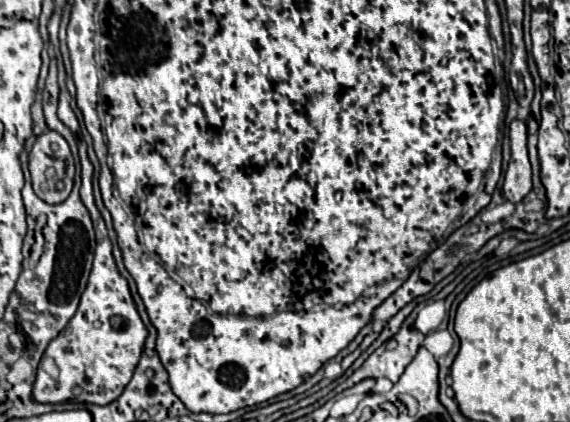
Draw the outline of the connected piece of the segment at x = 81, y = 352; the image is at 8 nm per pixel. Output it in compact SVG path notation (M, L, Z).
M102 238L96 244L94 266L88 278L88 286L80 298L80 306L74 318L70 320L70 324L72 324L70 346L76 346L76 360L68 360L68 368L60 368L58 380L52 380L42 368L38 368L38 376L32 392L34 398L42 404L68 402L74 400L72 386L82 386L82 394L80 394L82 402L100 404L100 406L114 402L134 374L148 332L130 296L128 282L120 276L116 268L116 262L112 258L110 238Z

